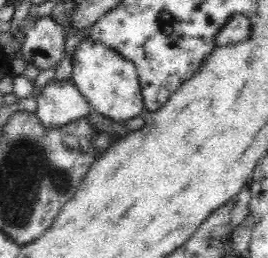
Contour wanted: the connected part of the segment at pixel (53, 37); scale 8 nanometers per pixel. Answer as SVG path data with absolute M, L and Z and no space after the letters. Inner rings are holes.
M28 16L20 30L24 35L22 44L26 64L34 64L38 70L54 70L66 56L66 35L51 16L33 22Z

